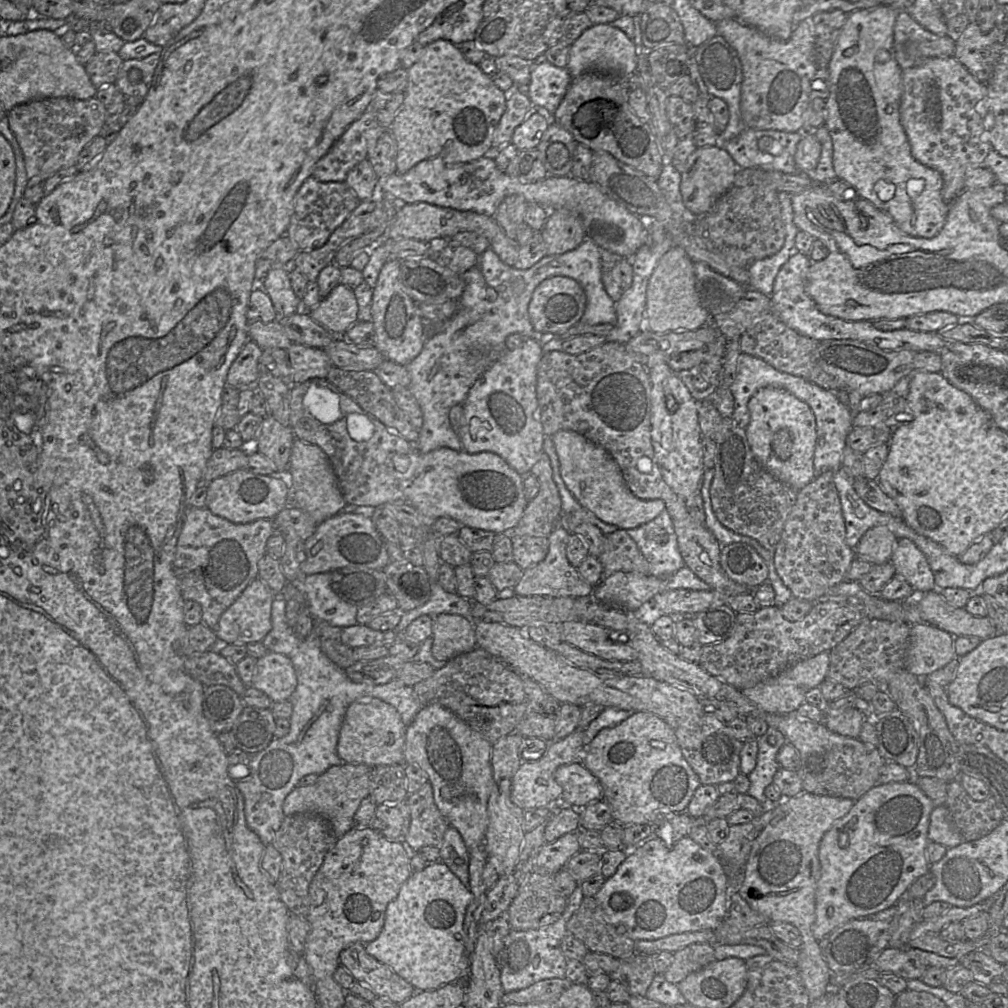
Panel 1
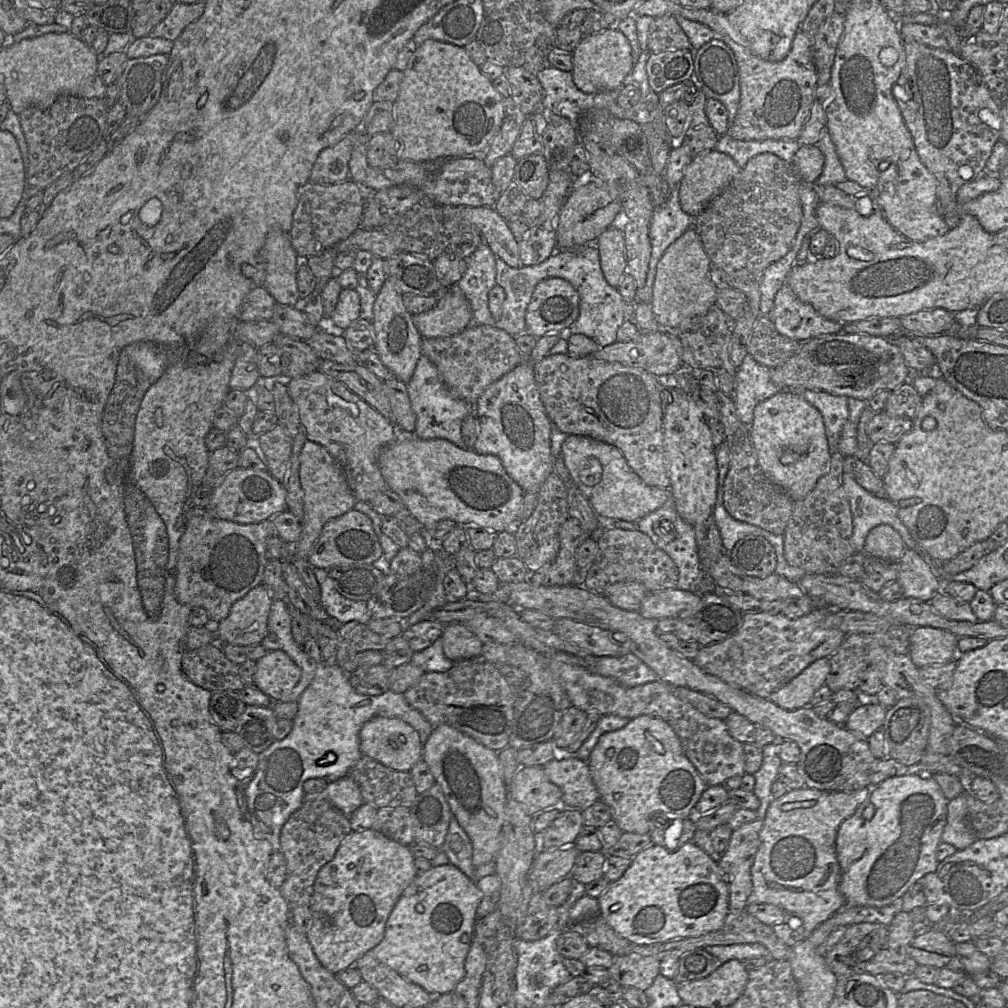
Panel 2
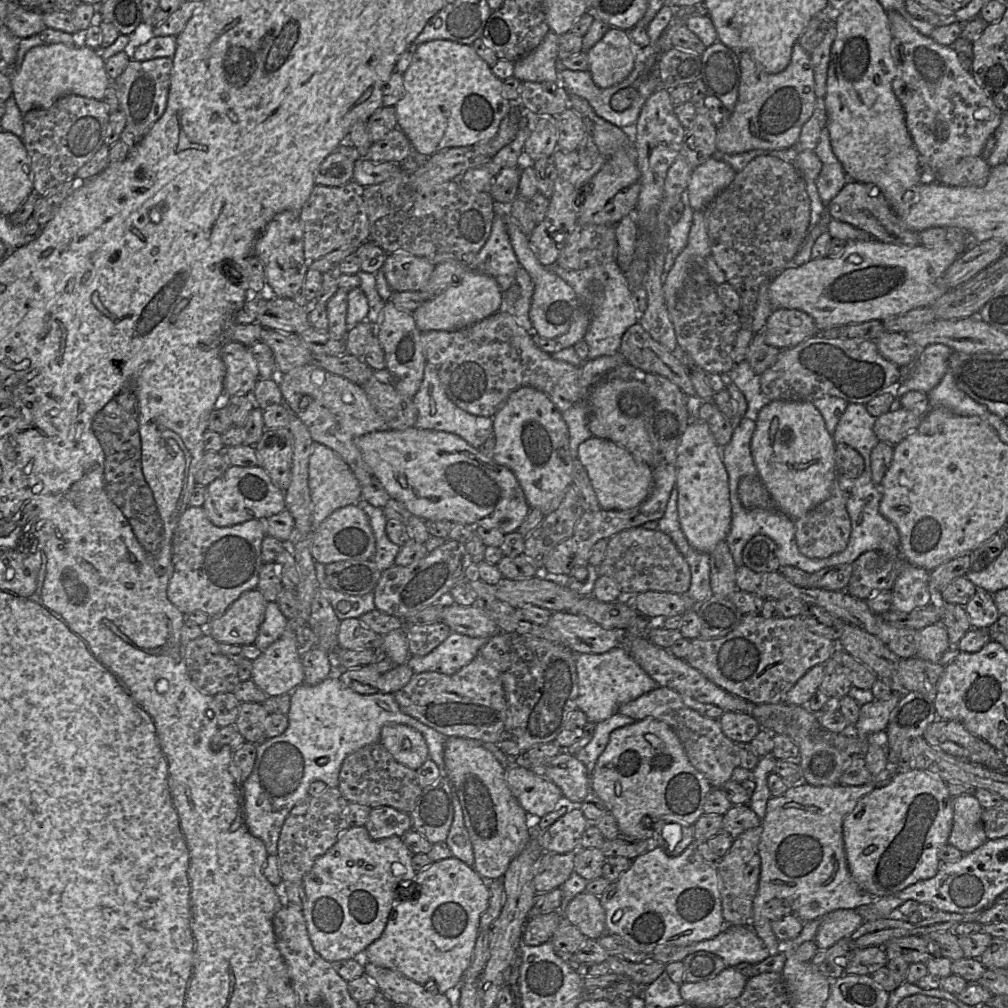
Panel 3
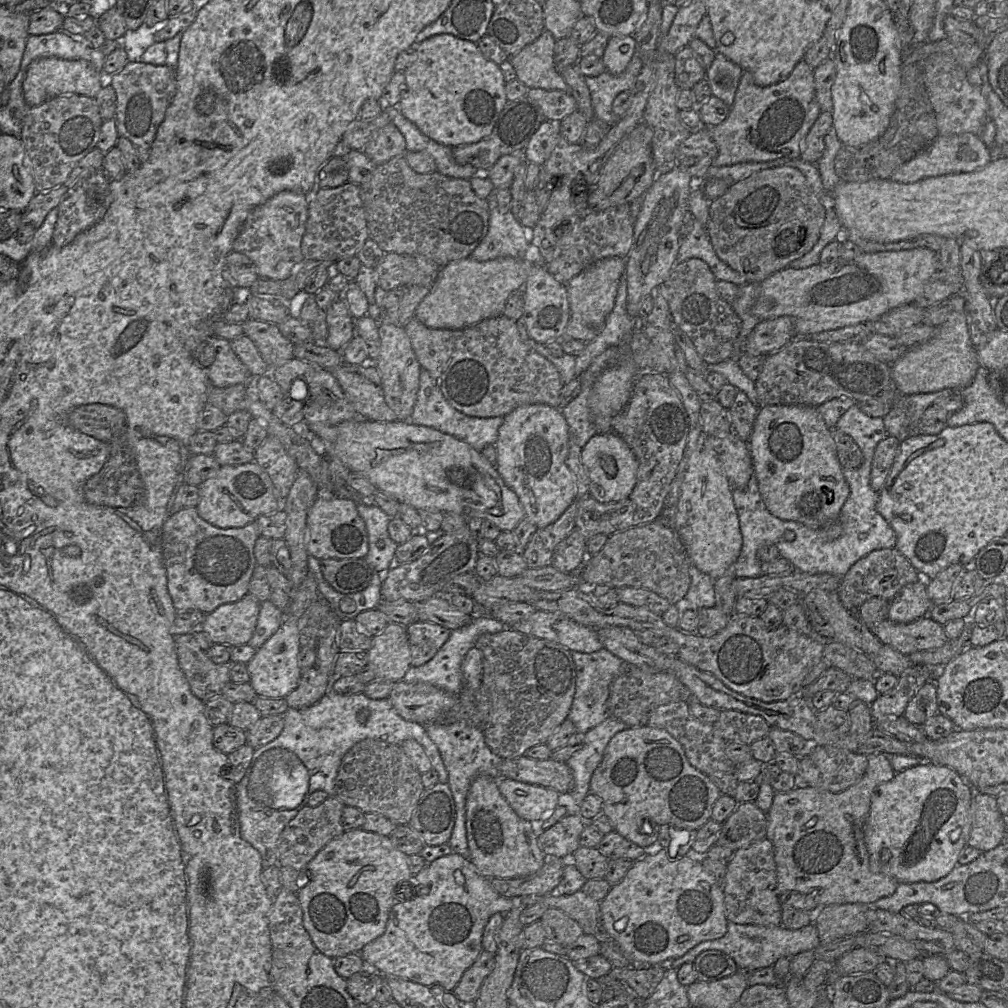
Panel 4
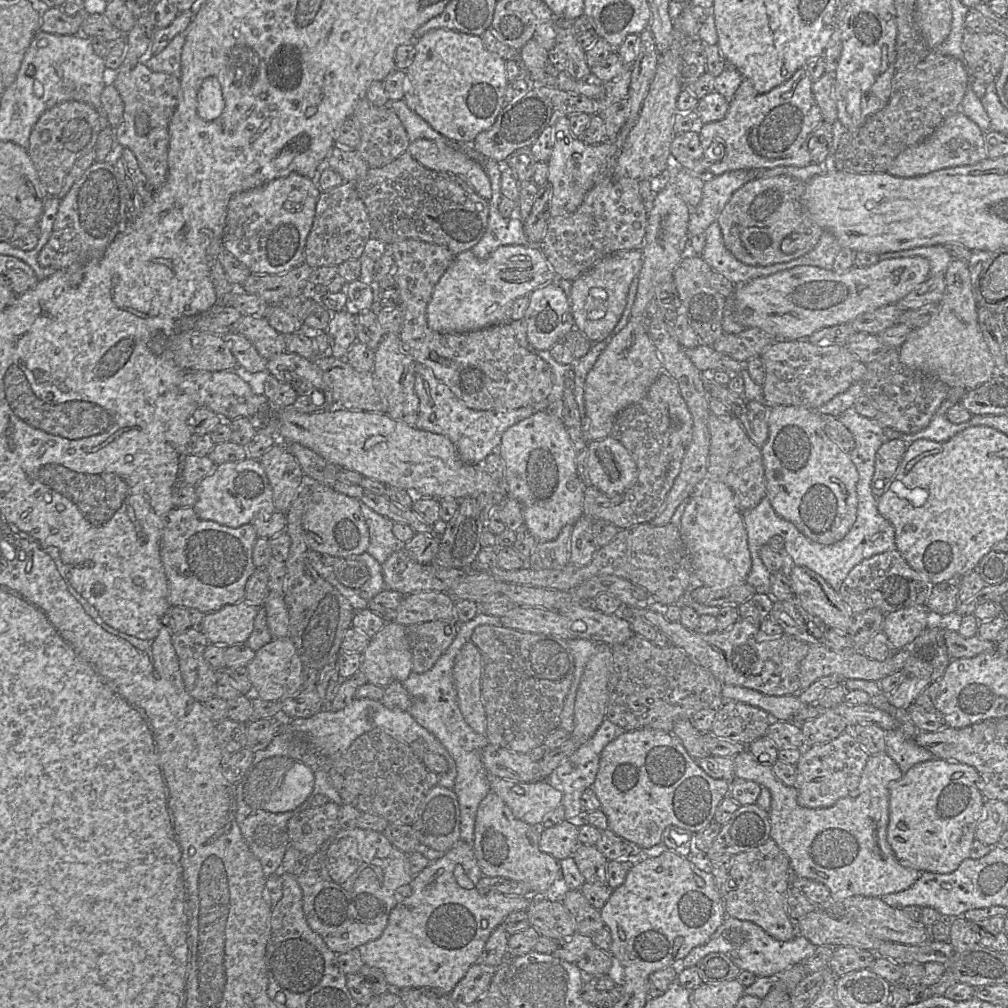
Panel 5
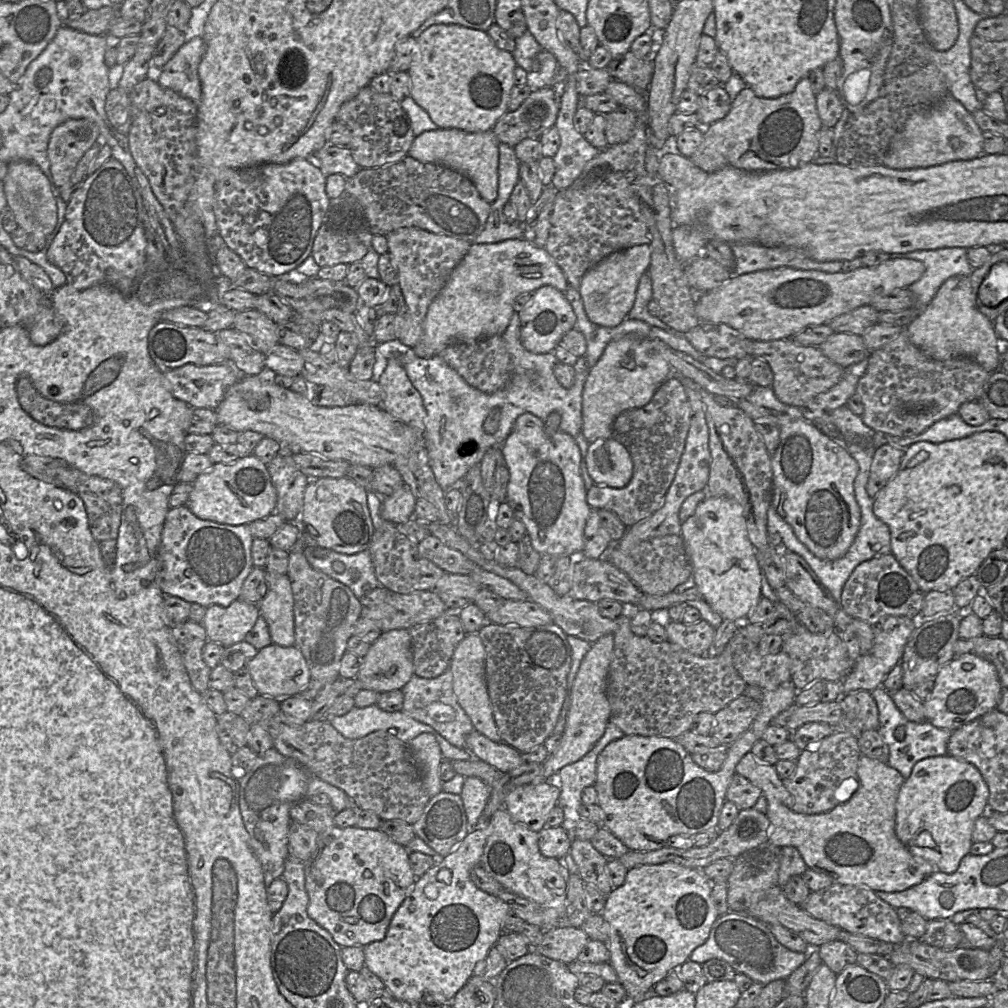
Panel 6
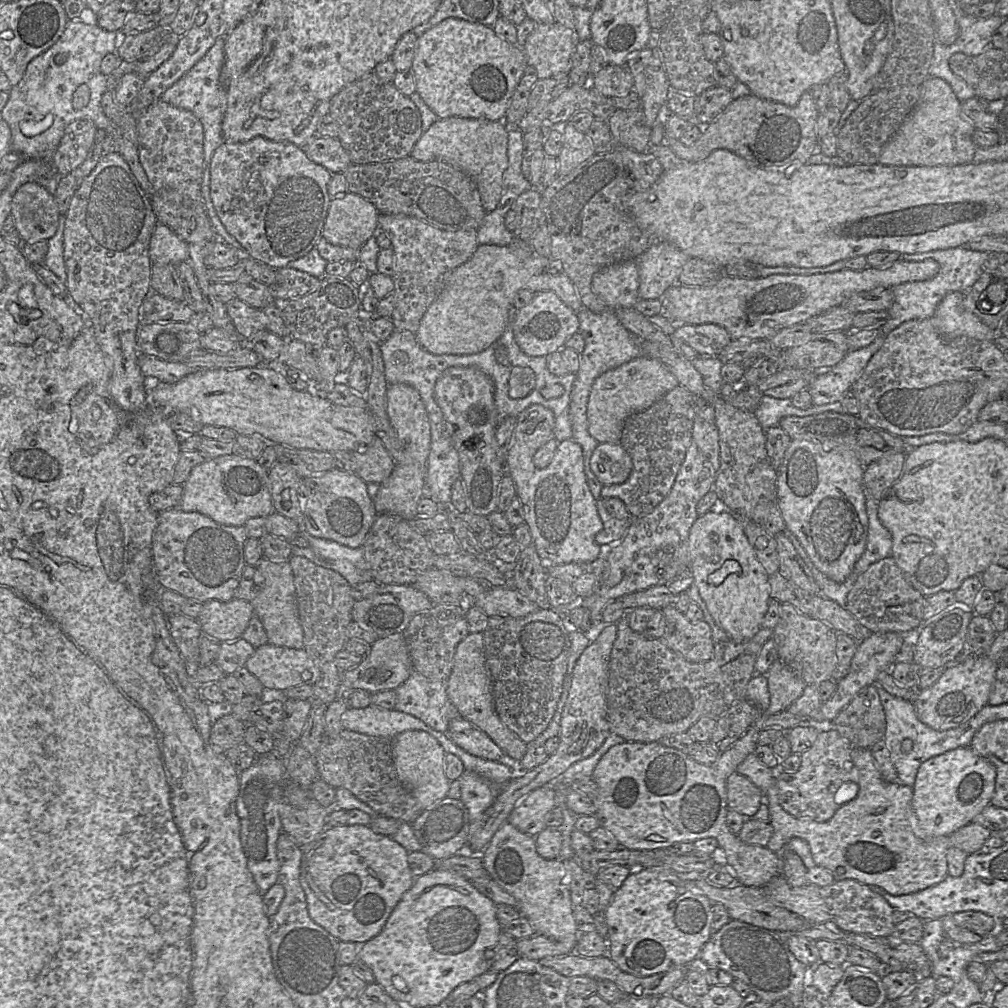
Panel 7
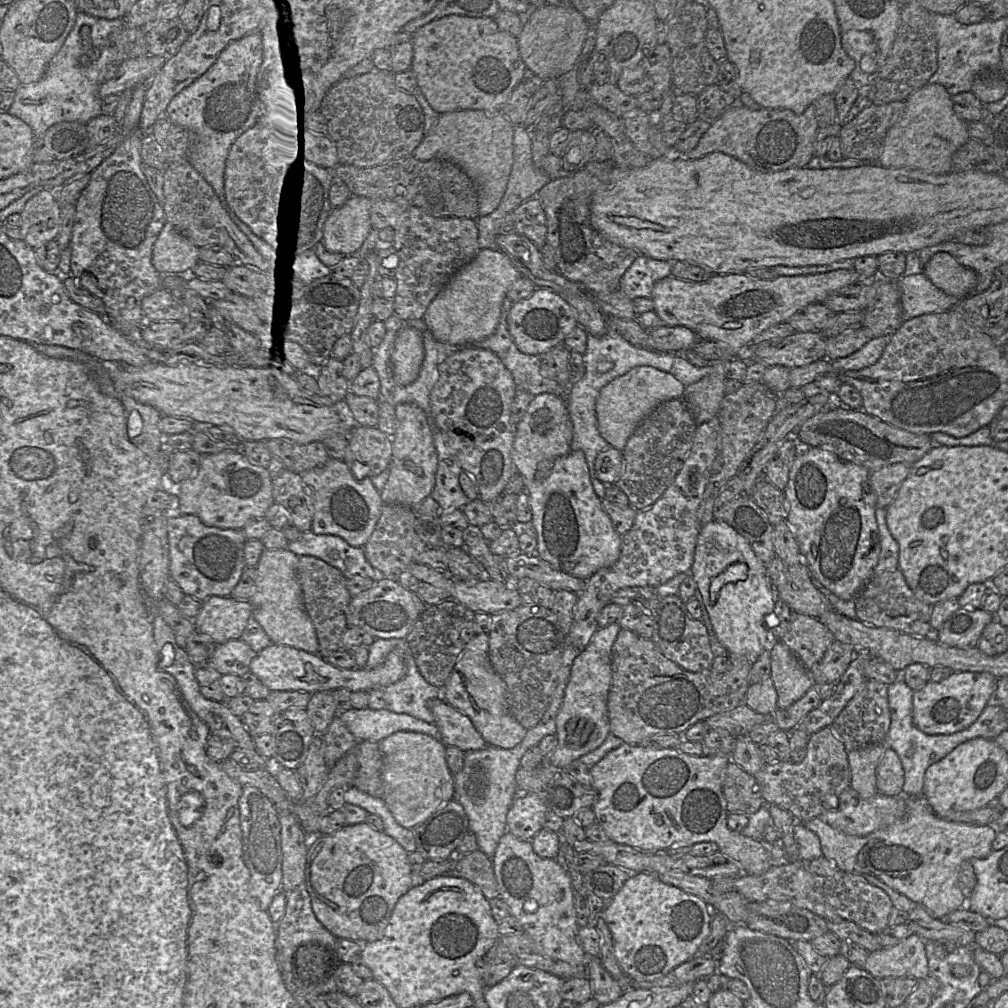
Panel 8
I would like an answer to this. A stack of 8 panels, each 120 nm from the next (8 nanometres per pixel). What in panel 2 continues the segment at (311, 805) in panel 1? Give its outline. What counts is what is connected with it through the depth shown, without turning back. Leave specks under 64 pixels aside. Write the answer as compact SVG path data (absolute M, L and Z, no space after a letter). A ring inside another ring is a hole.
M349 774L328 782L320 792L305 793L303 799L304 801L328 800L346 816L350 816L364 803L358 785Z

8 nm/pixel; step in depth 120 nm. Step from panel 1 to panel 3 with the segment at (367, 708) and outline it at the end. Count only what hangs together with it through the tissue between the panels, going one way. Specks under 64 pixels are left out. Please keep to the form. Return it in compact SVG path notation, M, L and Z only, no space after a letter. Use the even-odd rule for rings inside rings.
M404 724L383 726L379 743L397 762L413 770L418 770L429 758L428 747L423 736L414 728Z

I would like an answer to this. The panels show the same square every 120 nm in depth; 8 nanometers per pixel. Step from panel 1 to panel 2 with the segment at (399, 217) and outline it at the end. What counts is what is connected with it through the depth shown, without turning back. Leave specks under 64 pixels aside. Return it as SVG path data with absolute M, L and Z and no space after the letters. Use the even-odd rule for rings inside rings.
M425 201L412 206L417 215L425 215L431 220L467 220L475 226L496 258L512 268L521 267L519 242L514 238L508 222L494 207L440 206Z

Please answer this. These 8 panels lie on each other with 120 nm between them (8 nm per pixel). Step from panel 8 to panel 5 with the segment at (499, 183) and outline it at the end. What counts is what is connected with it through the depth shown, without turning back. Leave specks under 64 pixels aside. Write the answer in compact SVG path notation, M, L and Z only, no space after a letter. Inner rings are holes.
M417 139L407 152L427 169L448 172L463 178L486 201L491 199L491 184L484 168L464 152L444 142Z

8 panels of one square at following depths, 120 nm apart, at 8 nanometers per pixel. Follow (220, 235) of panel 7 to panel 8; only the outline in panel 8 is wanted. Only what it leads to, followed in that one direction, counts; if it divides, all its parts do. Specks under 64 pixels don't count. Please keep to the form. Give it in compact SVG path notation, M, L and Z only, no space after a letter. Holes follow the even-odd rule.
M260 33L247 35L230 43L203 75L174 96L164 112L164 116L172 123L188 131L190 147L187 159L213 188L226 211L230 208L224 193L225 162L234 141L254 127L260 116L256 84L262 61Z

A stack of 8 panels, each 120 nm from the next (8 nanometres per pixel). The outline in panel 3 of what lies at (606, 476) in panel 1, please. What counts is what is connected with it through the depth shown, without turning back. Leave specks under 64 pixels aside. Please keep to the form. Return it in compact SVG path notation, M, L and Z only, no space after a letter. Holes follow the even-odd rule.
M591 436L577 450L577 459L585 468L598 503L604 510L627 510L643 502L652 489L652 469L635 459L622 446Z

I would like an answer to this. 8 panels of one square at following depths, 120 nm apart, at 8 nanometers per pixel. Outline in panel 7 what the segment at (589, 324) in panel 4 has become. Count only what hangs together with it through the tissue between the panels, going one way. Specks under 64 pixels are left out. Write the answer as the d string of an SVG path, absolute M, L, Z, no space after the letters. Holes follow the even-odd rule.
M636 260L601 269L592 278L592 290L610 309L634 308L639 301L639 271Z

